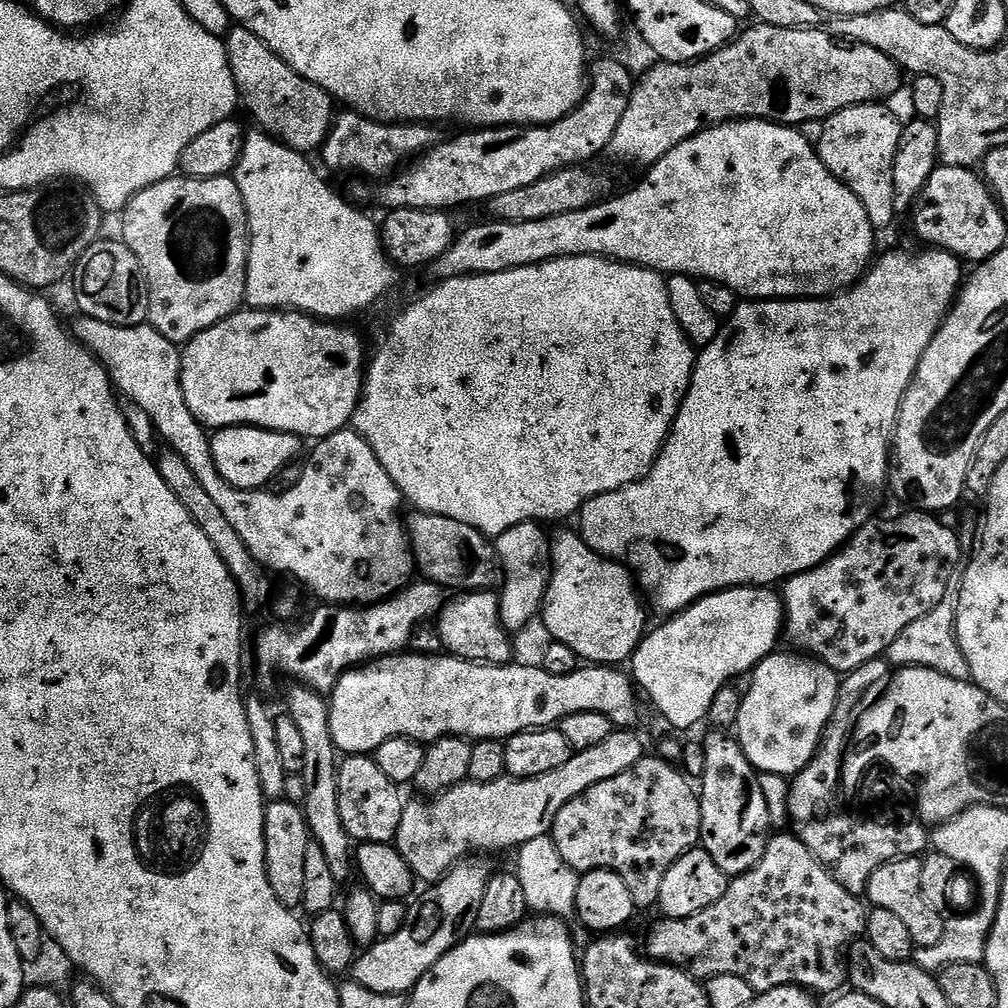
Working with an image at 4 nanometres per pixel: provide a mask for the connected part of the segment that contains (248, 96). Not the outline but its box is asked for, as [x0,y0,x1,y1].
[226,27,334,154]

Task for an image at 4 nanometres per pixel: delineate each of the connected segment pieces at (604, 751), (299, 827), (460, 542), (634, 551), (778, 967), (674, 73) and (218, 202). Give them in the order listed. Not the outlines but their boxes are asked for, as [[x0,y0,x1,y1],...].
[[394,730,646,882],[264,800,314,910],[406,512,497,592],[578,251,962,614],[642,834,869,994],[607,22,902,166],[122,175,248,346]]

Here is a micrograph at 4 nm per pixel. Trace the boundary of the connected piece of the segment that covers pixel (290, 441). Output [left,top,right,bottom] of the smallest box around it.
[211,426,302,490]

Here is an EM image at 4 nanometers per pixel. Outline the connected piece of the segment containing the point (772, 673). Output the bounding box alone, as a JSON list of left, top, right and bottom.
[734,650,841,778]

